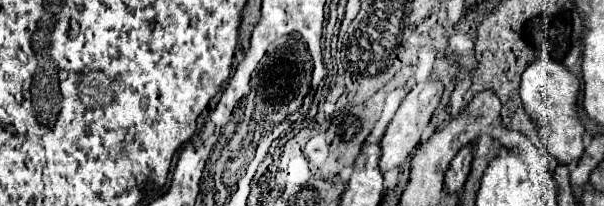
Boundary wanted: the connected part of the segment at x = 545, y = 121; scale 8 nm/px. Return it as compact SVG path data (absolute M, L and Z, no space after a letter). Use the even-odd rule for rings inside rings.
M547 38L541 42L541 48L535 52L535 62L523 72L521 76L521 100L527 116L537 126L539 136L547 144L549 154L559 166L569 166L571 162L579 160L583 154L583 126L577 114L577 94L579 94L579 80L573 76L562 63L554 60Z

